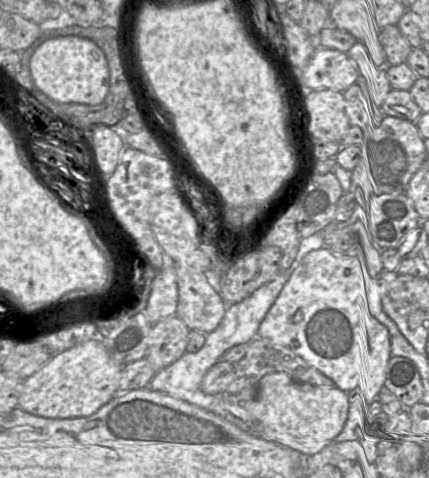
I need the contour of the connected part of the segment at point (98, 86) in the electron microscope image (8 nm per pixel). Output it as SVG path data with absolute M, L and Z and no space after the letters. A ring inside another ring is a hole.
M77 36L45 39L29 62L31 77L38 90L59 103L102 103L110 86L109 66L103 50L95 42Z

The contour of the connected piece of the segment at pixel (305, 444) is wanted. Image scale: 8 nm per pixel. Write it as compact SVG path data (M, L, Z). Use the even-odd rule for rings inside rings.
M286 373L266 374L259 382L258 395L253 402L255 436L310 456L336 441L347 421L349 407L348 393L334 385L314 386L295 382Z

